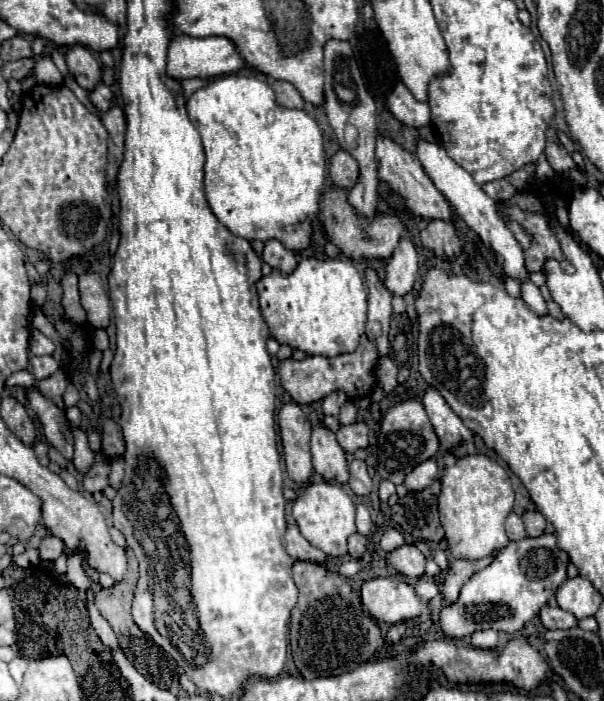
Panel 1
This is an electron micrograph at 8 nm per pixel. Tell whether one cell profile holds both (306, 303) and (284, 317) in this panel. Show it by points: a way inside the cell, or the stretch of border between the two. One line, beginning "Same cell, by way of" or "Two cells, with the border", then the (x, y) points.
Same cell, by way of (297, 317)

